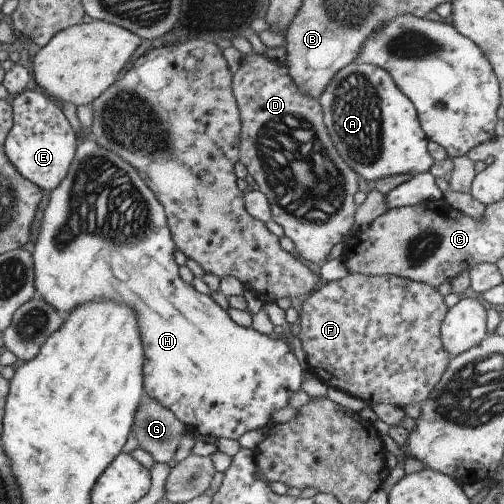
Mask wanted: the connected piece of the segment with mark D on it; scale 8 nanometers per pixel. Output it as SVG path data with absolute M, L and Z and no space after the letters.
M249 48L243 50L241 56L240 66L237 71L232 75L232 88L233 96L236 100L236 105L240 116L240 143L238 144L238 161L246 166L246 171L249 176L253 178L257 184L257 188L261 191L261 194L265 195L270 208L270 218L275 221L283 229L283 234L287 237L294 246L294 251L307 262L313 262L321 266L327 261L327 255L331 252L331 248L339 242L343 242L345 234L352 228L354 214L356 211L355 202L353 202L353 194L357 191L357 175L347 163L335 152L333 144L331 144L327 132L325 132L325 126L321 122L321 108L317 101L312 98L306 97L298 88L293 84L293 81L289 78L287 67L276 64L273 60L268 60L265 56L254 53L251 54Z

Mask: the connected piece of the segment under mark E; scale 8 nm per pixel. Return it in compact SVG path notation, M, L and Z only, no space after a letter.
M25 89L11 97L12 125L3 150L9 162L23 178L41 190L52 191L68 173L77 141L71 126L55 101L37 90Z

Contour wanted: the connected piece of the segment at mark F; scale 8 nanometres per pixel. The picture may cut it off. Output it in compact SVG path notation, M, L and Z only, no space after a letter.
M348 272L343 278L325 282L319 289L311 292L309 298L302 304L300 314L298 314L299 332L297 337L301 342L305 355L304 359L311 370L311 374L315 375L322 383L325 383L327 387L342 390L346 394L359 398L359 400L363 400L371 406L383 403L403 408L407 404L420 404L428 397L428 394L432 392L432 388L437 384L452 358L444 349L440 339L440 324L447 309L443 303L443 297L431 285L418 283L397 275L367 276Z

